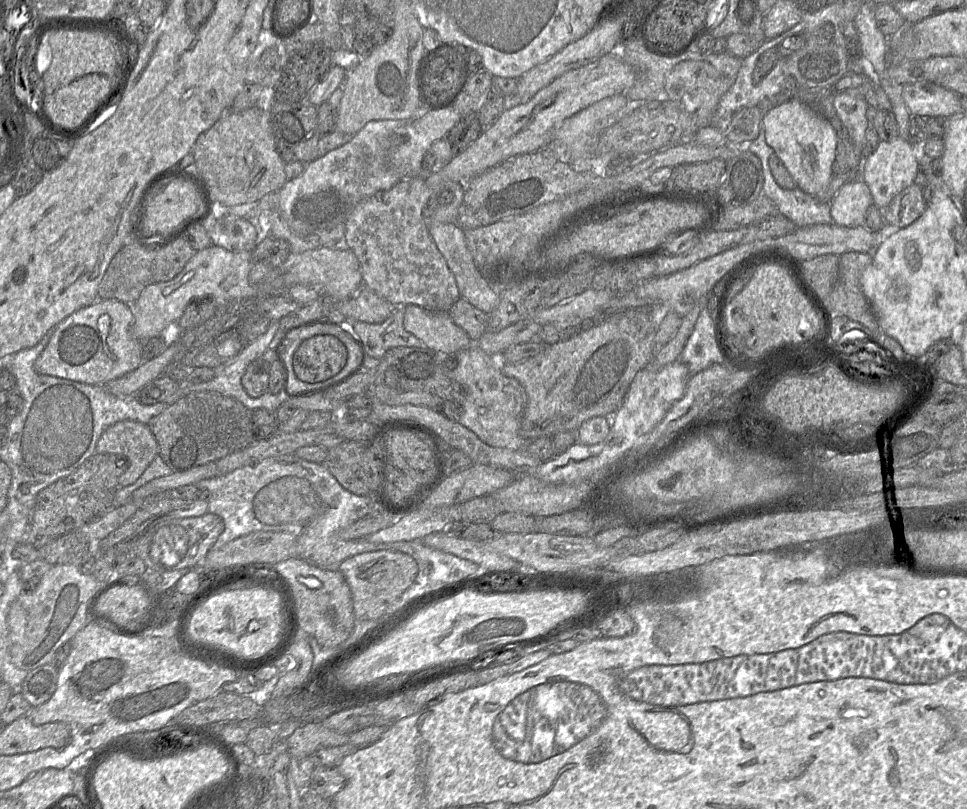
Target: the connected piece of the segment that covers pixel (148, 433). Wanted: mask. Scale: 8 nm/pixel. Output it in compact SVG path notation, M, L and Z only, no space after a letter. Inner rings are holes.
M124 420L108 427L100 436L96 453L121 454L127 458L128 469L120 476L121 487L129 486L136 482L153 459L159 454L158 443L147 423Z

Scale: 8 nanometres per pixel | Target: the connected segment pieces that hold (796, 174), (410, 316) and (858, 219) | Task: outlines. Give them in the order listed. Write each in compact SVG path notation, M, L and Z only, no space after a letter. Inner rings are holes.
M791 99L763 115L766 143L783 162L798 188L810 195L825 190L833 175L838 136L832 124L806 104Z
M414 304L403 307L403 325L406 331L425 343L436 353L455 354L467 349L473 342L467 333L454 323L448 312L430 311Z
M862 179L845 183L830 203L833 223L844 227L864 225L868 208L874 204L871 191Z

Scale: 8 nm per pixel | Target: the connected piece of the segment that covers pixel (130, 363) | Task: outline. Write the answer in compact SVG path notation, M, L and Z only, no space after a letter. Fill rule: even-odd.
M98 300L67 316L54 327L49 343L35 361L38 373L91 385L104 385L142 363L142 342L134 337L132 305Z

